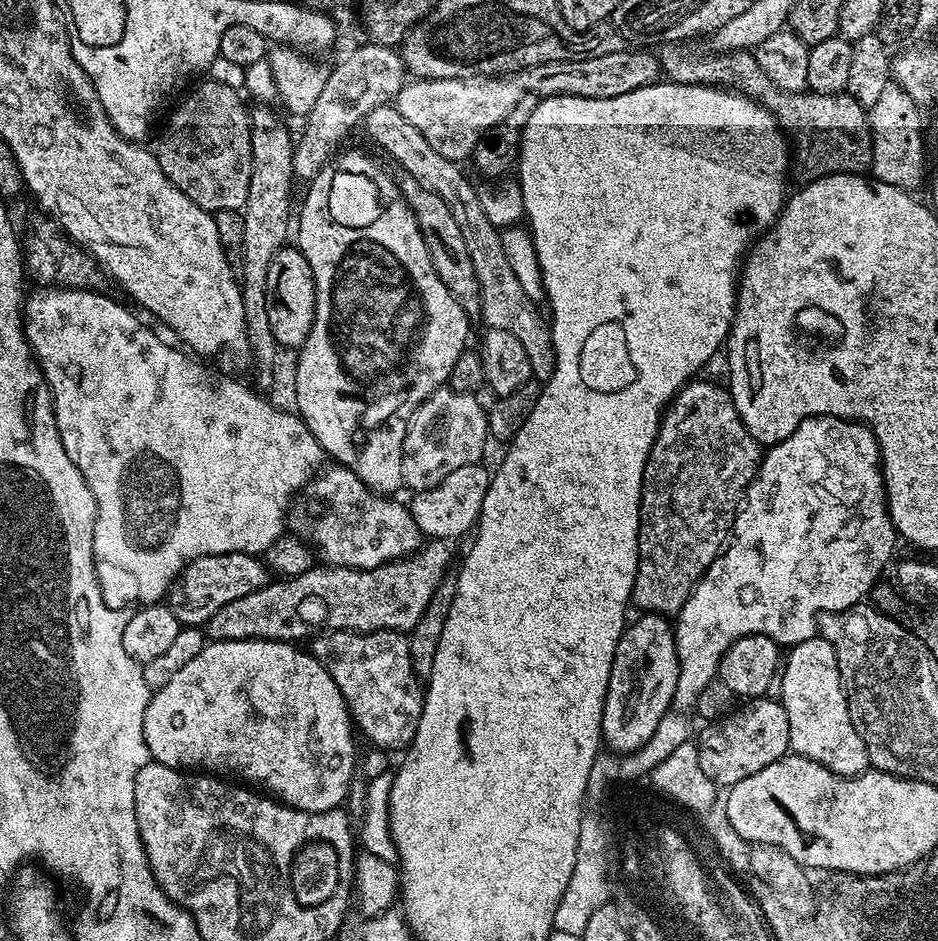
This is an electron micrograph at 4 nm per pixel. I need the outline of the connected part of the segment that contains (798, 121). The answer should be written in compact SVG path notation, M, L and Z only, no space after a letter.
M668 42L659 49L658 59L660 71L674 84L710 84L717 88L726 88L740 92L756 100L784 129L789 141L790 152L794 157L794 164L800 167L805 181L817 180L830 174L864 174L872 166L872 126L868 123L868 112L849 94L818 94L811 90L802 92L783 92L774 81L758 66L758 58L748 50L739 52L695 52L687 48L684 42Z

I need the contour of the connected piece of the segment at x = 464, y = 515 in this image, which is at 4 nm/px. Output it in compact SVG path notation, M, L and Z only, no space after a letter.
M483 463L461 466L459 470L446 474L446 478L438 482L438 486L425 492L415 493L411 497L412 517L425 537L452 542L455 541L455 536L460 536L463 532L471 533L475 529L490 479L489 469L486 470L484 467Z

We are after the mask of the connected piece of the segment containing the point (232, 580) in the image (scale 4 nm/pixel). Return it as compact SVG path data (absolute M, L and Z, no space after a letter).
M227 552L213 556L199 556L190 561L176 581L174 581L166 603L184 626L204 626L211 616L226 602L242 598L269 583L270 572L259 555L247 552Z

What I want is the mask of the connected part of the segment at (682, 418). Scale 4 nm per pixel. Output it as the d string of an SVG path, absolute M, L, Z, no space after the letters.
M696 378L685 384L677 392L676 397L672 399L672 403L664 409L660 417L660 429L656 435L654 446L648 455L646 470L644 471L644 485L640 491L640 533L638 534L638 554L640 557L638 558L638 570L632 587L631 603L635 607L637 604L640 610L648 614L675 614L680 611L681 606L686 602L686 598L691 594L696 581L703 576L704 571L712 565L714 558L720 555L725 547L730 536L732 522L735 520L737 511L744 499L745 491L751 484L762 459L762 446L746 430L746 426L732 401L731 391L727 387L721 386L719 388L718 385L711 384L708 380L700 379Z

